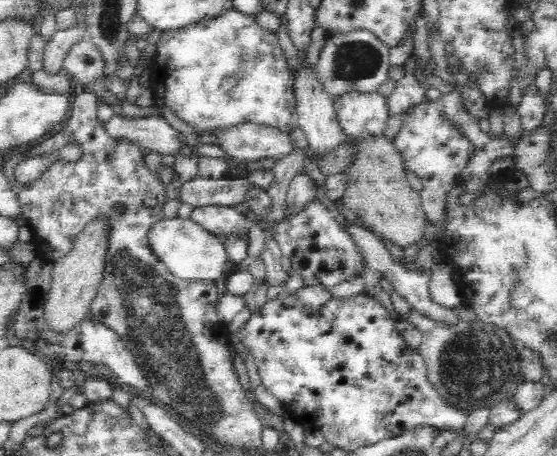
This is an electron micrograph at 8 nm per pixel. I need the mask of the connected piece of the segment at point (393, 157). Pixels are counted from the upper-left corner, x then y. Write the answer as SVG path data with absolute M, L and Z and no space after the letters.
M384 136L355 144L359 153L355 163L345 171L348 191L342 198L344 206L360 217L367 229L391 245L401 249L417 245L425 237L429 220L422 207L420 193L413 191L405 178L404 161L393 140Z

